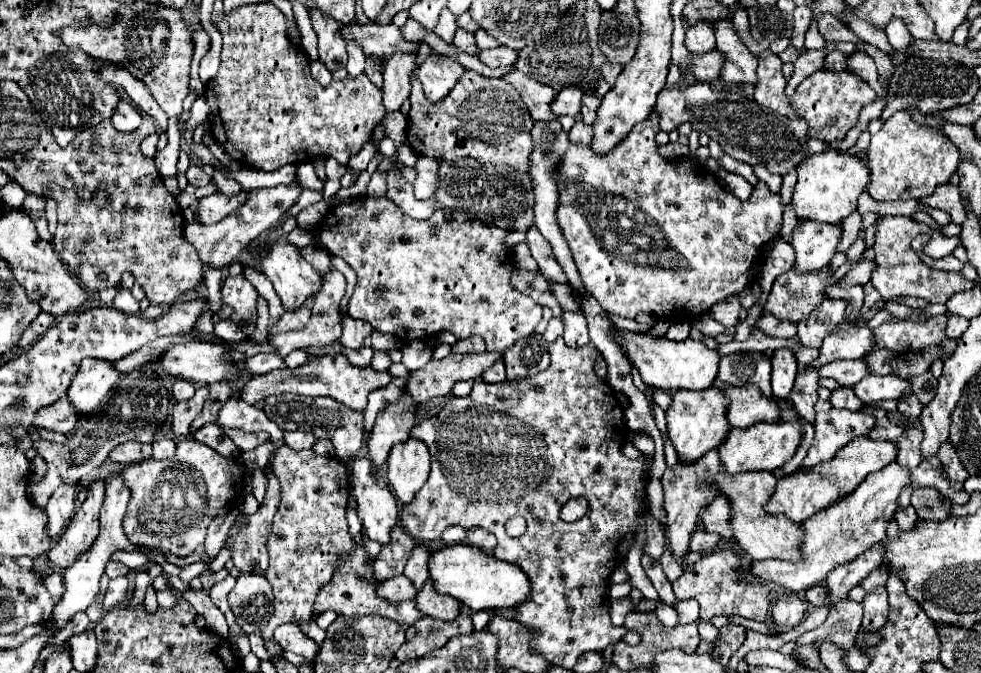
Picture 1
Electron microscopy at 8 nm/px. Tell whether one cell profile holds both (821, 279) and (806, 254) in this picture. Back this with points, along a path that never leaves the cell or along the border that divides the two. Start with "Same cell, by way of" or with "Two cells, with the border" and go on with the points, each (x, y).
Two cells, with the border (794, 267), (800, 273), (805, 273), (808, 271), (820, 270), (821, 268), (827, 266)

